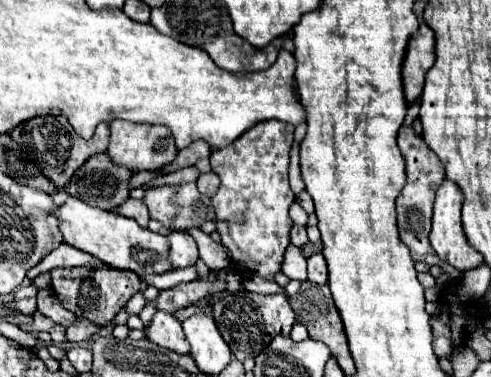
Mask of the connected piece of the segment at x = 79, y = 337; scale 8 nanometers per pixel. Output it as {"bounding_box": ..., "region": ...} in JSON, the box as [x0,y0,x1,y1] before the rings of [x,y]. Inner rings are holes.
{"bounding_box":[66,317,102,343],"region":[[[78,317],[78,319],[66,329],[66,337],[68,337],[70,343],[82,343],[82,341],[88,341],[90,337],[94,337],[100,329],[102,329],[102,325],[94,325],[94,323],[90,323],[88,319]]]}

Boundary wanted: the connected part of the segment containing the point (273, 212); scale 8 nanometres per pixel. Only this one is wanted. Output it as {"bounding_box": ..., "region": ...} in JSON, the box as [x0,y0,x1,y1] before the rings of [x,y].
{"bounding_box":[210,119,296,279],"region":[[[270,119],[250,127],[234,143],[214,149],[210,155],[212,171],[222,181],[218,193],[212,197],[216,219],[228,221],[234,213],[246,215],[246,223],[228,221],[228,229],[236,245],[258,263],[256,273],[266,279],[274,279],[274,275],[280,271],[284,251],[290,245],[288,233],[292,229],[292,219],[288,215],[288,207],[296,201],[296,195],[288,185],[292,141],[294,125]]]}

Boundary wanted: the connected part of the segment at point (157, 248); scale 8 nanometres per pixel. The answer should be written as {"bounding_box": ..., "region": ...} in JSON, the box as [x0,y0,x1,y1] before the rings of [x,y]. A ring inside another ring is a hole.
{"bounding_box":[56,197,174,275],"region":[[[68,197],[68,201],[62,207],[58,207],[56,217],[60,219],[60,231],[64,235],[64,243],[84,253],[90,253],[92,257],[100,259],[102,263],[114,269],[134,271],[138,275],[150,275],[150,273],[162,275],[174,269],[168,259],[170,249],[168,239],[160,233],[152,233],[150,229],[140,227],[134,219],[116,215],[112,211],[102,211],[98,207],[90,207],[74,197]]]}

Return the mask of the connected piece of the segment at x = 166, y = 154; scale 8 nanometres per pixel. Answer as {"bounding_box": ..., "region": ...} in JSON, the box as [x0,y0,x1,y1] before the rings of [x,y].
{"bounding_box":[108,119,178,171],"region":[[[114,119],[110,123],[110,131],[112,131],[112,135],[110,135],[110,145],[108,145],[108,155],[112,157],[114,163],[126,165],[136,171],[160,169],[162,165],[170,163],[178,153],[176,145],[174,145],[174,137],[172,137],[170,129],[164,125],[136,125],[130,121]]]}

